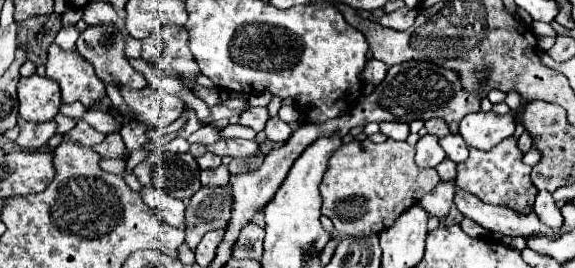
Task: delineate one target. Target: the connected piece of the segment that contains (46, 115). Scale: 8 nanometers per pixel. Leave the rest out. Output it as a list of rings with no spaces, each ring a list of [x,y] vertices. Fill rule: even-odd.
[[[21,77],[17,85],[19,117],[31,123],[51,121],[59,113],[61,93],[59,85],[49,77]]]

